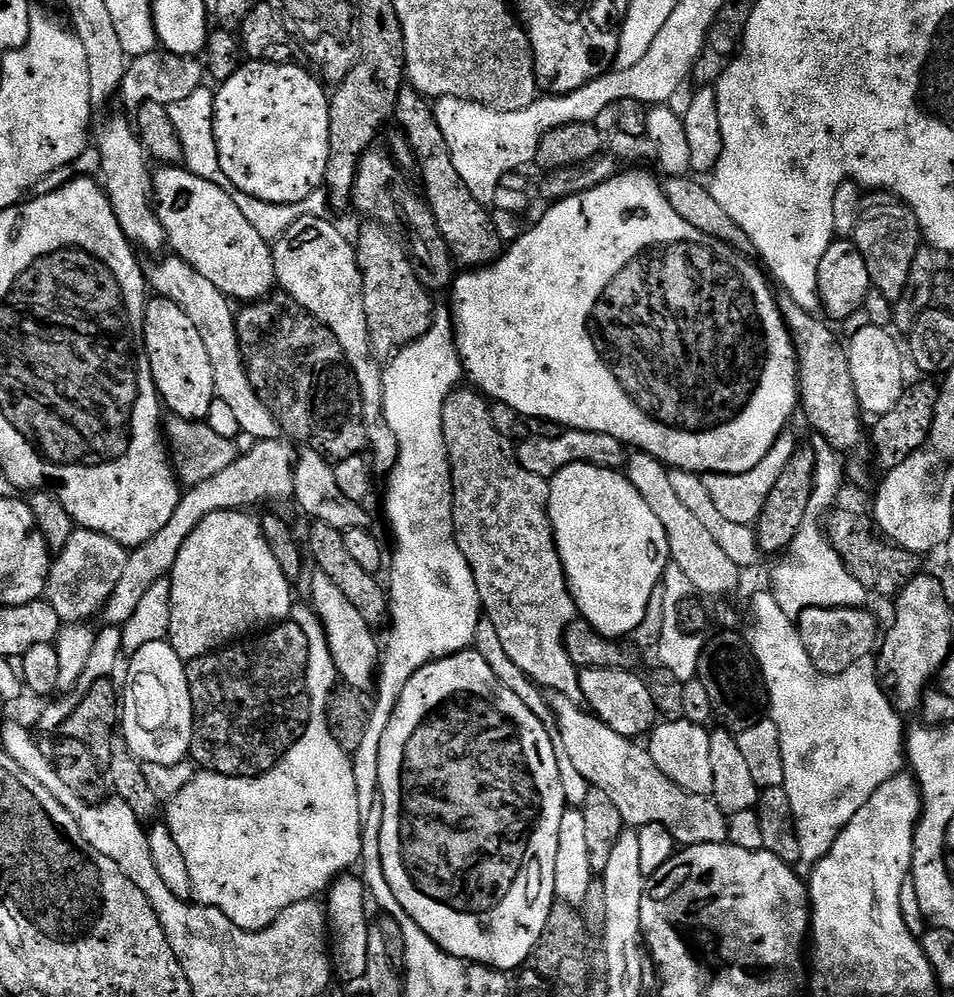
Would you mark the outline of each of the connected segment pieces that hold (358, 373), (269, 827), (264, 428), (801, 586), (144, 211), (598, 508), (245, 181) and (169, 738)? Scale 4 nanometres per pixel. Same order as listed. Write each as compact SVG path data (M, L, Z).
M303 216L298 218L298 222L294 222L294 226L290 226L290 230L286 230L275 240L272 244L272 257L274 258L276 283L282 289L283 295L298 302L298 306L302 306L314 319L322 322L326 326L326 330L330 330L330 334L334 334L334 338L338 338L338 346L342 346L348 364L354 370L354 378L358 378L366 434L368 435L367 451L370 453L372 470L377 477L384 478L394 470L400 453L398 438L394 438L394 430L390 430L384 417L384 368L370 342L370 330L366 322L364 283L356 261L353 241L347 240L330 221L331 219L322 216Z
M308 602L293 603L290 620L291 623L302 626L302 634L306 634L310 642L306 686L311 719L304 727L304 733L268 772L260 776L223 776L217 772L200 770L188 783L188 788L166 804L166 823L174 834L174 842L178 842L182 855L186 858L195 903L222 910L222 914L226 914L234 926L247 932L261 932L275 922L278 914L286 910L286 906L294 906L294 902L311 900L327 893L332 881L347 873L351 869L348 867L359 856L362 858L360 874L371 901L382 912L387 911L387 906L390 905L390 893L381 858L384 809L381 794L372 792L372 808L368 808L368 812L360 817L351 755L344 752L342 746L334 742L334 734L330 734L326 709L328 699L338 687L338 677L324 627Z
M175 254L165 255L157 264L147 265L146 284L152 288L157 297L174 302L186 310L190 322L198 326L198 334L202 334L202 342L206 342L206 355L210 358L210 366L214 369L214 390L216 398L226 402L235 413L241 433L246 437L252 436L257 440L281 439L282 429L274 418L271 410L264 405L262 398L254 390L254 386L248 377L248 371L242 358L242 350L238 342L238 330L236 329L237 313L228 297L214 286L194 266L190 266L184 259Z
M805 522L798 530L798 534L792 540L792 547L787 549L784 561L777 566L772 572L772 585L770 591L772 596L778 602L778 606L782 606L782 610L786 610L786 614L790 617L799 617L801 612L808 608L863 608L870 600L870 594L862 586L862 582L858 582L858 578L854 578L850 574L850 570L846 570L846 566L842 562L840 555L832 548L832 543L828 540L827 531L823 527L820 528L813 522Z
M110 121L108 129L100 136L99 179L104 191L108 193L114 218L118 218L118 226L122 226L126 238L131 240L133 245L141 249L144 247L148 252L163 253L163 248L168 244L168 235L156 213L152 191L153 175L153 165L148 153L144 151L144 143L140 140L140 133L136 131L133 121Z
M571 464L563 468L557 476L551 477L548 486L548 513L552 523L552 533L556 539L556 549L568 579L568 589L576 603L577 613L586 622L590 622L590 626L594 626L594 630L598 630L598 634L609 636L611 640L631 637L638 630L638 626L642 626L642 618L646 618L646 610L650 606L650 596L654 588L661 583L664 571L667 570L670 563L666 530L662 526L662 522L658 522L654 510L650 510L650 506L646 506L646 498L642 498L642 494L638 494L638 490L634 490L634 486L623 471L614 468L599 468L596 464Z
M245 62L215 89L214 138L222 171L236 192L271 204L297 204L321 191L324 182L326 162L330 158L330 96L327 91L324 93L325 85L306 69L280 63Z
M159 640L158 642L149 642L147 646L142 646L142 650L131 653L128 664L128 685L122 688L122 728L124 724L124 732L122 738L128 744L128 748L135 754L144 764L157 764L158 766L174 766L178 762L189 759L192 750L192 699L190 698L190 686L188 685L188 670L185 661L178 658L178 654L167 640Z

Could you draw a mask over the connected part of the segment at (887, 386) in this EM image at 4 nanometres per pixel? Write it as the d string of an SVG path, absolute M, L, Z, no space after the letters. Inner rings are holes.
M865 323L863 327L853 334L852 341L847 341L846 351L850 362L850 378L860 403L861 413L868 415L869 412L869 417L875 418L894 410L894 402L902 398L906 387L906 379L904 380L906 356L902 348L900 353L895 340L897 337L888 328L876 328L869 323Z

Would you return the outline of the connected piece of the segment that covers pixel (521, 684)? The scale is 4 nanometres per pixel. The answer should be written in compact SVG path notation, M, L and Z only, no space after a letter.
M481 618L476 627L474 651L482 654L482 658L486 658L486 666L490 666L490 670L494 670L498 682L502 682L502 686L514 690L514 694L518 694L518 698L522 698L522 702L526 702L530 714L534 714L534 718L538 718L538 722L542 722L542 726L546 726L546 734L550 734L550 742L554 742L554 758L558 758L558 778L562 778L562 794L565 805L576 810L583 809L590 786L586 782L586 778L582 778L582 774L578 774L574 762L568 757L566 746L562 743L562 734L558 734L558 722L552 713L551 703L546 699L540 686L536 685L526 674L522 674L522 670L518 670L518 666L514 666L514 662L510 662L510 657L502 646L502 638L498 638L498 630L494 630L494 622L490 622L487 618Z

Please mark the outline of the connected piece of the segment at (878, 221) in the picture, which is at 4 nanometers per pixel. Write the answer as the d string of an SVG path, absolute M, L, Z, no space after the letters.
M883 190L869 191L860 201L860 210L863 218L852 232L851 239L866 262L872 287L894 302L902 294L902 290L906 290L910 266L914 266L916 252L922 246L918 218L903 200Z

